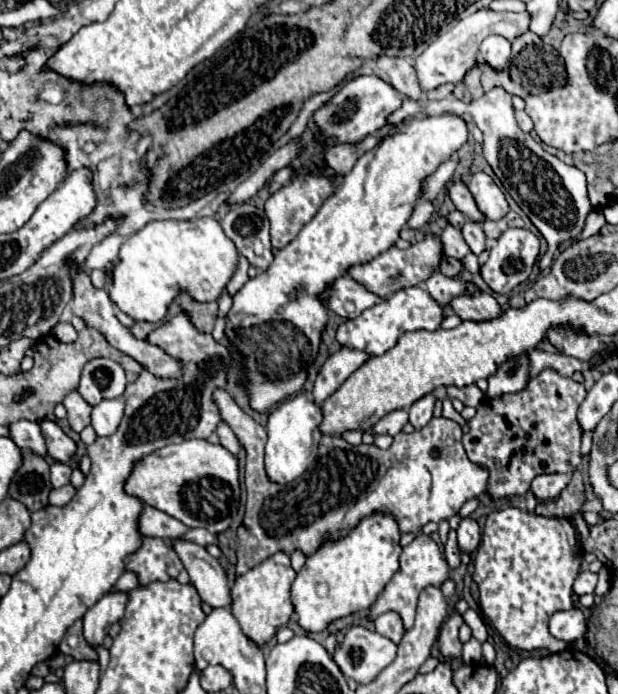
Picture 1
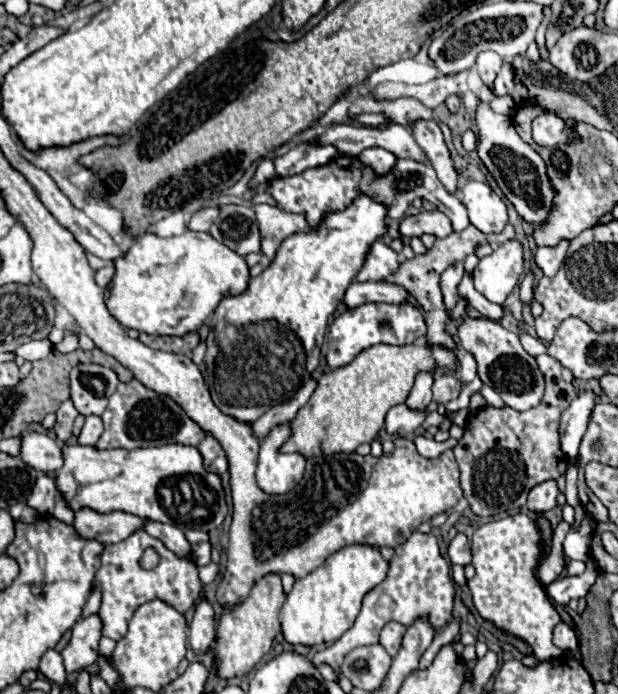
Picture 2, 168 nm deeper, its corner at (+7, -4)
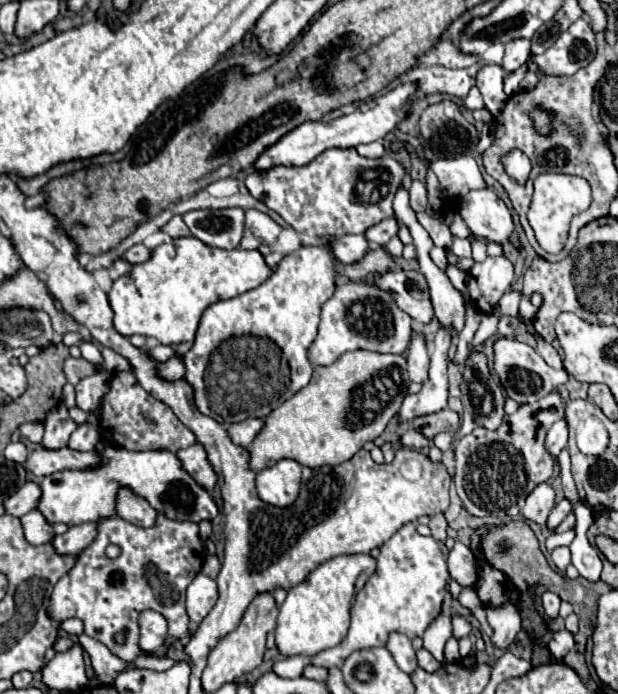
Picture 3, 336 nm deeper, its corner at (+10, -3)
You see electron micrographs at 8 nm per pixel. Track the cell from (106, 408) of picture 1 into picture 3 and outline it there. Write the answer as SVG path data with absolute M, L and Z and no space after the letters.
M83 423L71 433L69 447L73 447L75 451L95 451L95 445L97 445L99 439L101 439L99 425Z

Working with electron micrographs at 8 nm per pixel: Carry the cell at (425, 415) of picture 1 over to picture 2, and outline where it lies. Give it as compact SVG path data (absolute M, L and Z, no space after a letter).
M420 372L420 376L416 376L414 388L406 400L406 404L414 410L424 410L430 400L432 400L432 372Z

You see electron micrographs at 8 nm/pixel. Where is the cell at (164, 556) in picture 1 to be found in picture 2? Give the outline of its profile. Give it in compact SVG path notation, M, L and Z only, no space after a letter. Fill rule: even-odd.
M144 530L134 532L122 542L104 546L104 552L100 556L100 568L96 570L96 588L102 592L102 604L98 610L100 622L102 622L102 636L108 636L112 640L120 640L124 632L128 632L128 622L134 614L134 610L150 600L164 600L166 604L174 606L180 614L186 614L194 600L200 594L200 578L198 578L198 566L194 564L192 556L188 560L176 556L174 552L168 552L164 544L152 536L148 536ZM154 546L162 558L162 562L154 570L142 570L138 560L142 556L142 550Z

